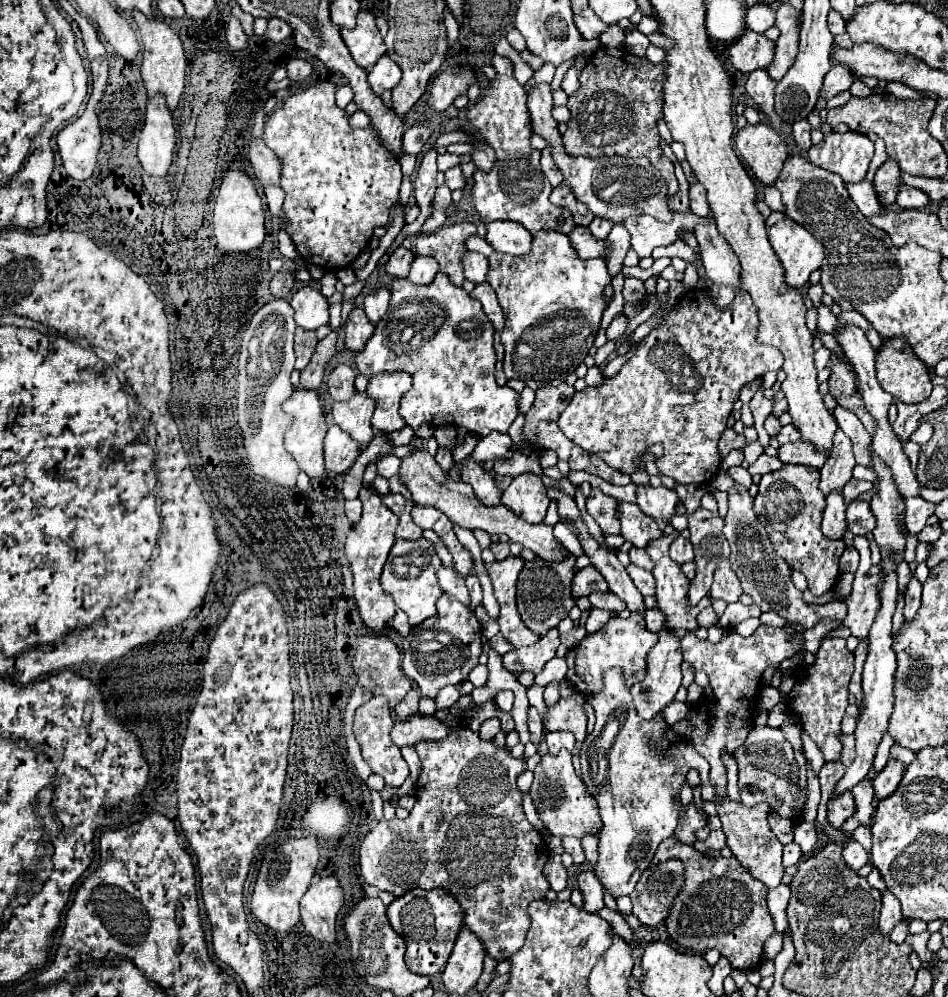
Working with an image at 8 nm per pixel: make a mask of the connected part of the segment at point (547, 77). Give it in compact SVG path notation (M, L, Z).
M545 64L541 70L534 72L533 77L524 85L526 92L541 82L551 82L553 80L553 74L555 74L555 66L553 64Z

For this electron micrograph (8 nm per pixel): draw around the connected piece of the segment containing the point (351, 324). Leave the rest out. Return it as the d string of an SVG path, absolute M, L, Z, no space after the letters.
M355 308L351 310L349 318L343 324L345 330L345 348L359 352L365 346L365 340L369 340L369 336L373 334L373 324L369 322L369 318L365 316L363 308Z

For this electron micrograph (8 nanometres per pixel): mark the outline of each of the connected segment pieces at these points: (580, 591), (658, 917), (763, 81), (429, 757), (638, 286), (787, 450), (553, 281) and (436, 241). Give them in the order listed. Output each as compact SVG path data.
M587 566L575 574L573 584L571 584L571 596L575 600L581 596L589 596L591 592L597 592L597 590L601 590L601 592L609 590L609 586L605 584L605 578L597 572L597 568Z
M667 860L653 868L653 872L645 870L631 896L633 916L643 926L661 924L669 904L673 904L673 896L677 896L677 888L681 888L681 880L683 868L679 860Z
M755 70L749 74L747 78L747 94L755 100L755 104L759 106L759 110L771 120L773 128L779 130L779 132L785 132L789 134L791 132L791 124L787 122L781 122L775 108L773 108L773 96L775 96L775 80L769 80L767 78L767 70Z
M455 728L451 730L445 738L441 740L421 740L415 744L415 750L423 762L423 770L421 770L421 776L417 780L417 786L415 786L415 806L411 810L411 814L405 818L405 820L381 820L363 840L361 844L361 858L359 858L359 866L361 866L361 874L365 878L365 882L369 882L371 886L379 888L379 890L385 890L385 892L391 892L395 898L407 894L411 888L423 888L423 890L431 890L431 888L441 888L445 892L449 892L451 896L457 898L457 902L461 904L463 908L463 922L465 926L477 934L481 940L483 940L483 946L485 950L489 952L491 958L495 958L497 962L503 962L507 960L509 956L513 956L525 942L525 934L529 930L529 916L527 916L527 906L531 904L531 900L543 900L547 890L549 890L549 884L545 880L545 876L541 874L543 872L543 866L547 862L547 856L549 856L549 848L547 844L543 842L543 836L527 822L525 818L525 812L523 812L523 806L521 806L521 794L517 790L517 776L523 774L527 770L527 764L523 758L513 758L509 748L503 746L503 748L497 748L493 740L481 740L477 732L469 730L469 728Z
M627 278L625 286L623 286L623 298L625 302L641 302L645 296L645 288L643 282L637 278Z
M803 440L779 446L777 458L783 464L805 464L805 466L813 466L817 470L825 464L825 456L817 456L817 452L813 452L813 448L809 448L809 444L803 444Z
M537 232L533 234L531 252L525 256L509 256L493 252L489 256L489 272L487 282L499 296L499 304L505 314L505 328L501 332L501 342L505 346L503 368L507 380L523 380L529 388L539 390L545 388L547 382L551 386L559 386L565 378L577 370L577 366L587 358L589 348L593 346L595 334L601 324L601 316L605 310L603 288L611 282L607 272L607 264L603 258L577 260L573 256L573 248L569 238L561 232Z
M463 222L453 226L443 226L433 236L419 234L415 240L415 256L431 256L439 262L441 272L449 276L455 286L463 284L461 272L461 256L465 256L467 248L463 244L465 238L475 234L475 224Z

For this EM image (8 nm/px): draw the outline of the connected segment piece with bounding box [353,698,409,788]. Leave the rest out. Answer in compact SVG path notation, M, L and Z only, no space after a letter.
M371 698L355 714L353 732L355 732L355 738L361 746L363 760L371 766L371 770L375 774L385 778L387 786L399 788L405 782L405 778L409 776L409 768L407 768L407 762L401 756L401 750L391 742L391 736L389 736L391 728L393 728L393 718L391 718L391 710L389 710L389 704L387 704L385 698Z

